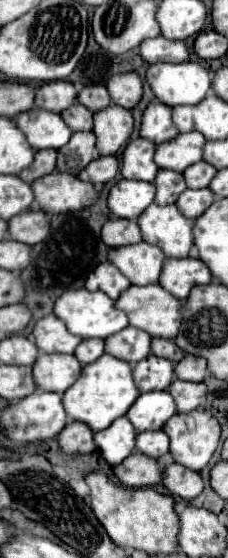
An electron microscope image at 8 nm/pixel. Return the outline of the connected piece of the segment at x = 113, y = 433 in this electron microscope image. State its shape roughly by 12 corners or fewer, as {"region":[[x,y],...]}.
{"region":[[122,416],[94,434],[98,454],[116,466],[136,448],[136,430]]}

